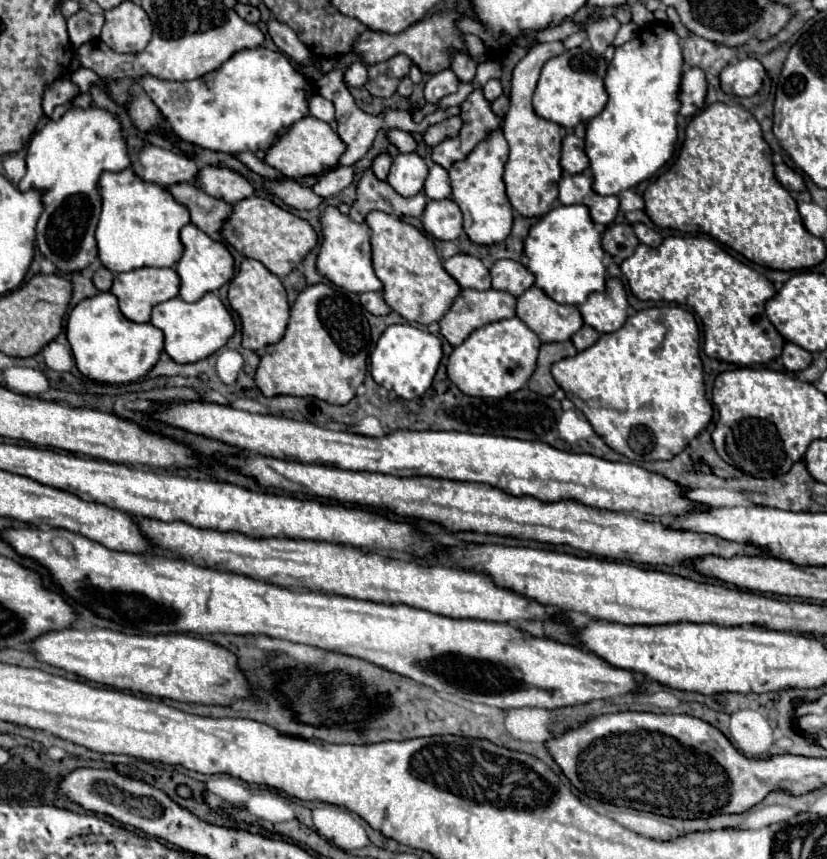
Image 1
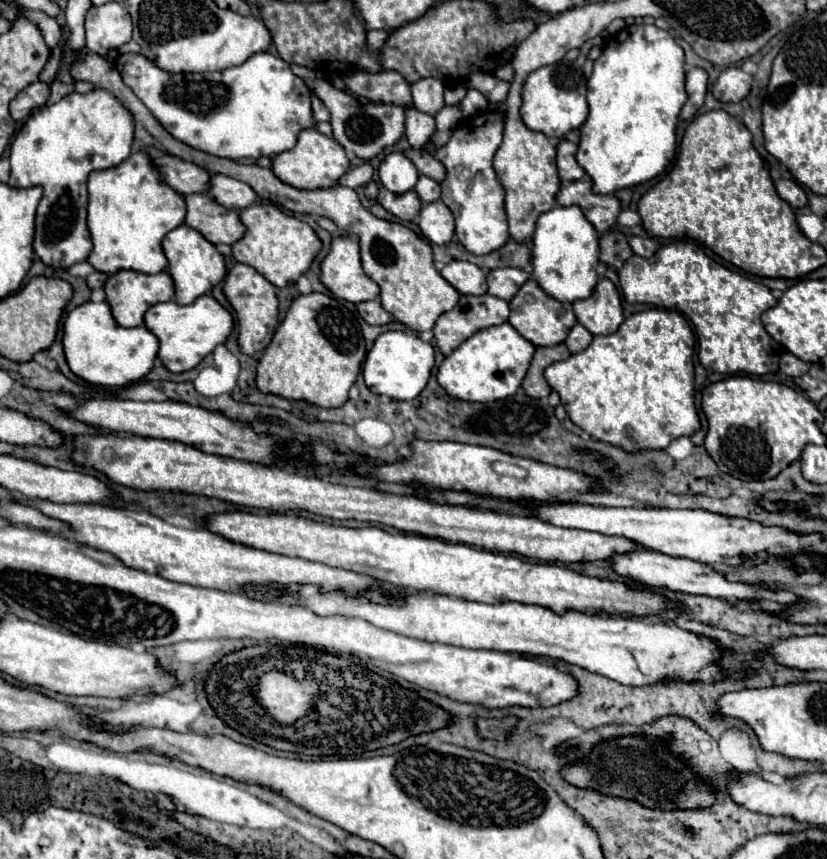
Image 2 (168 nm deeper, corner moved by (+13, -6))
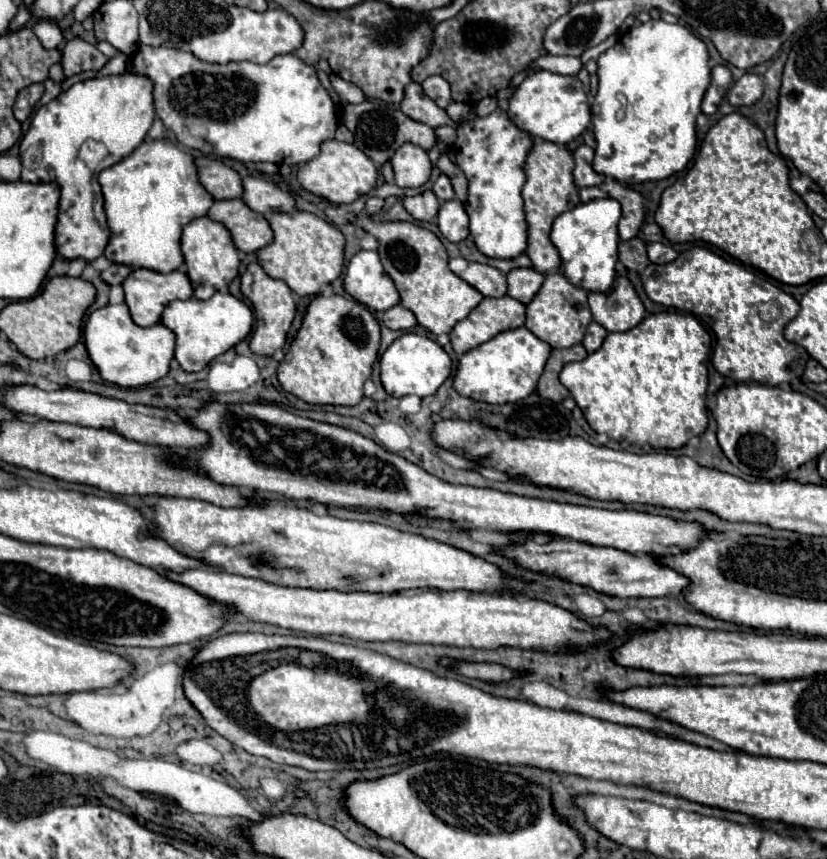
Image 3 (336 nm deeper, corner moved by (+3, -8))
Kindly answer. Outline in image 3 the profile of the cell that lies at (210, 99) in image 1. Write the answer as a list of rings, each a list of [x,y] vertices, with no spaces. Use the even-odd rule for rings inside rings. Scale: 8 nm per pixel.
[[[139,46],[139,50],[129,58],[129,72],[153,82],[155,112],[175,140],[203,154],[233,158],[239,162],[283,164],[289,160],[289,166],[295,166],[317,156],[319,144],[333,138],[337,130],[337,108],[321,86],[317,70],[293,54],[279,54],[263,66],[253,62],[229,62],[221,66],[201,62],[189,52],[167,46]]]

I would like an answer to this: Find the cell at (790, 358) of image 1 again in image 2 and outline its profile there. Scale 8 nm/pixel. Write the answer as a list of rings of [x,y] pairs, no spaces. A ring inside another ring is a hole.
[[[787,352],[787,354],[781,356],[779,368],[781,368],[781,372],[785,372],[787,376],[793,376],[793,378],[795,378],[795,376],[803,376],[803,374],[809,370],[809,364]]]

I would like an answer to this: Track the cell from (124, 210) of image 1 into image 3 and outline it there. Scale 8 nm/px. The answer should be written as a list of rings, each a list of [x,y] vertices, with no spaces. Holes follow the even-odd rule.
[[[145,140],[127,158],[113,164],[99,174],[99,184],[105,198],[105,214],[111,230],[109,244],[105,248],[105,258],[115,264],[125,264],[131,268],[147,268],[161,274],[173,272],[183,266],[181,254],[181,230],[191,220],[201,218],[213,204],[211,194],[199,184],[193,158],[179,150],[171,140]]]

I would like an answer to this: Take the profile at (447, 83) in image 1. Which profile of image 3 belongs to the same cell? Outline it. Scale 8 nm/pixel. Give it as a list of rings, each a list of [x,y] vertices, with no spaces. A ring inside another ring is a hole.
[[[429,76],[425,82],[421,84],[425,94],[439,106],[439,108],[447,108],[451,102],[451,90],[445,78],[441,76]]]

